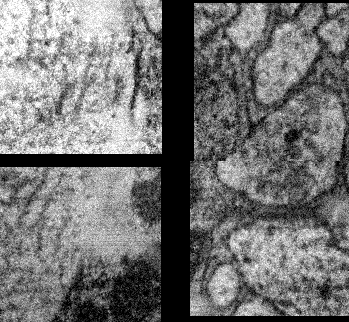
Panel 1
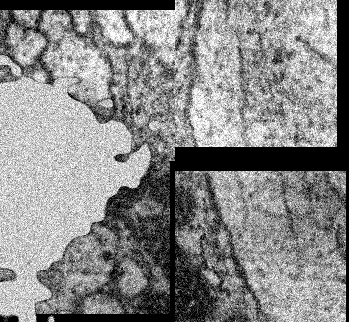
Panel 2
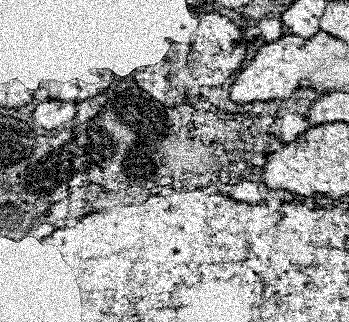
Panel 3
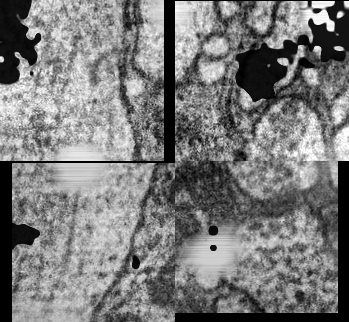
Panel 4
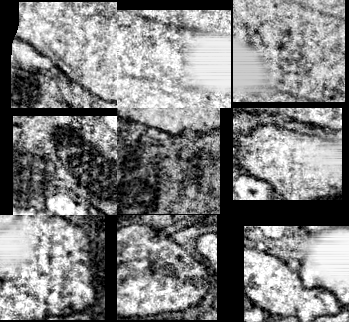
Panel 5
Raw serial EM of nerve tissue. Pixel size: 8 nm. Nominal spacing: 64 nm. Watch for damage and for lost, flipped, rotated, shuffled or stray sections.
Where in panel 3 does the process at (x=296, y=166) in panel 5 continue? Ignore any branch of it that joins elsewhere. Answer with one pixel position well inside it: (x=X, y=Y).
(x=330, y=160)

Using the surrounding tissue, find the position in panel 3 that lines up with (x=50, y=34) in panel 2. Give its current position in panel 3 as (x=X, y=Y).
(x=316, y=44)

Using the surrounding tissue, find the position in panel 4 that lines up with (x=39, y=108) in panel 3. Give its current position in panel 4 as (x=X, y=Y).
(x=209, y=288)

